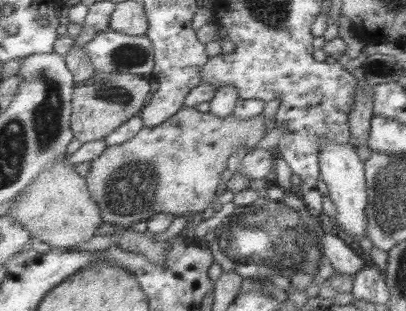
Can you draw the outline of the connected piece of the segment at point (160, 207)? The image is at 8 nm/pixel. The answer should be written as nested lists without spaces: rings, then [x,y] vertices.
[[[182,107],[178,113],[156,127],[143,127],[136,137],[106,150],[92,161],[86,185],[93,201],[99,204],[101,219],[116,226],[131,226],[135,221],[148,220],[157,213],[172,213],[183,216],[187,211],[210,213],[212,200],[222,184],[222,172],[227,169],[229,157],[239,148],[255,149],[264,138],[265,116],[241,120],[229,115],[215,117],[210,112],[202,113],[197,108]]]

